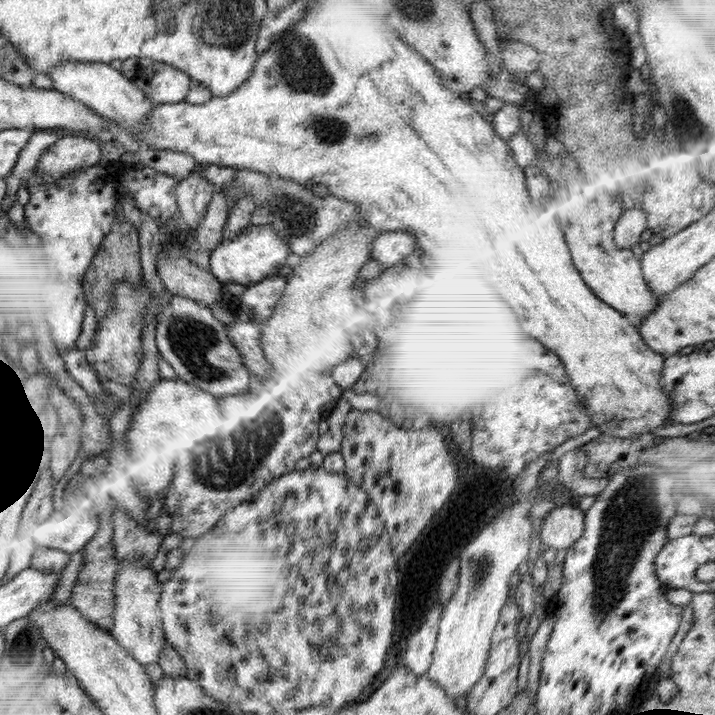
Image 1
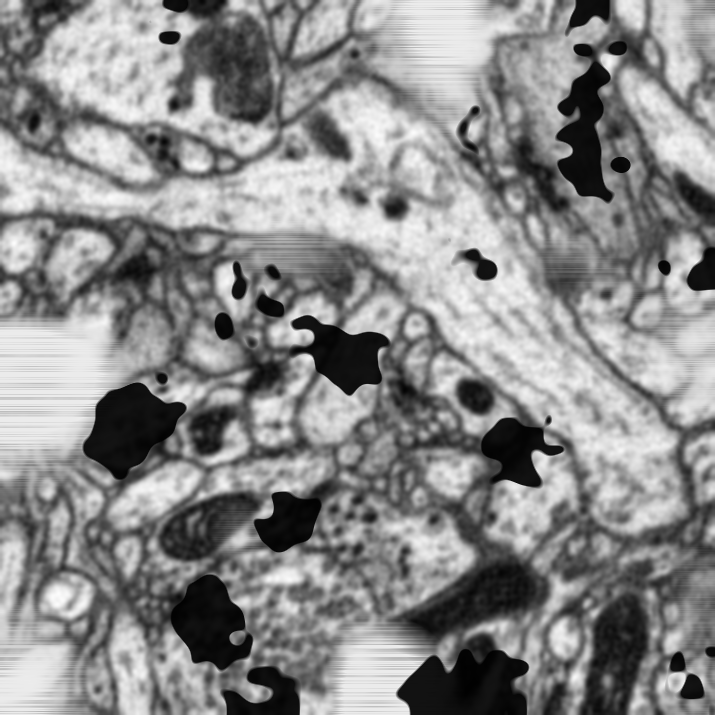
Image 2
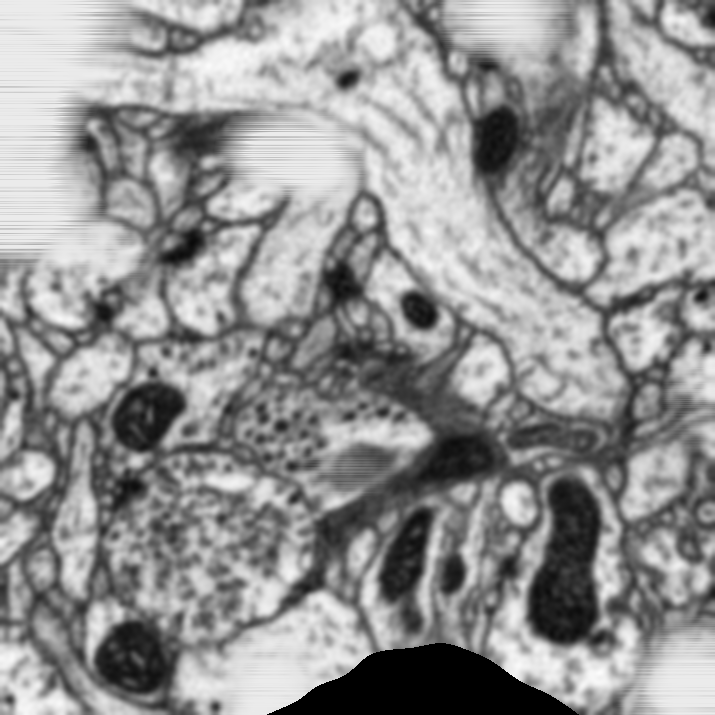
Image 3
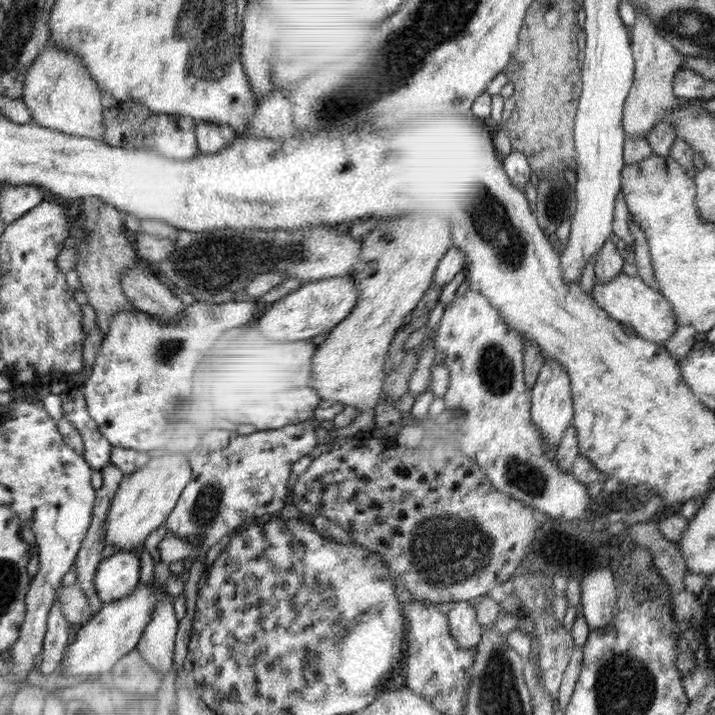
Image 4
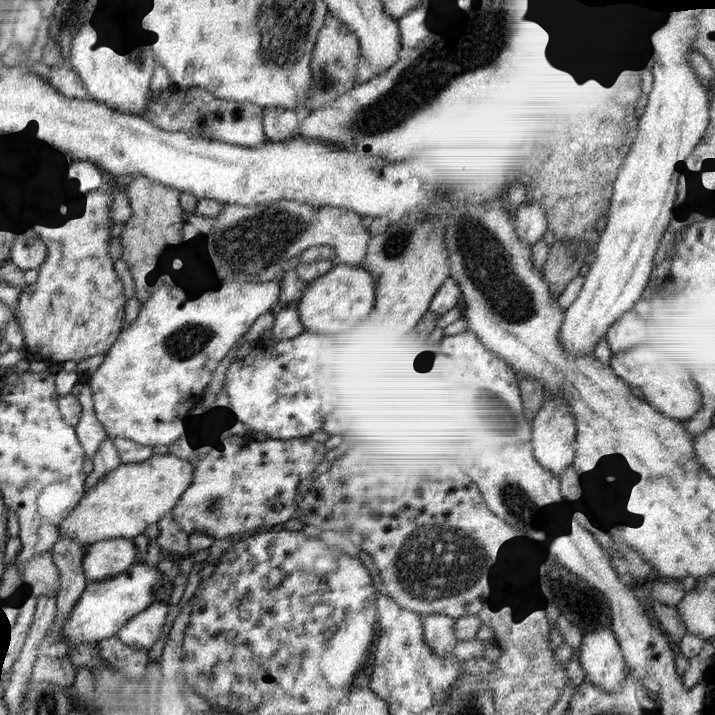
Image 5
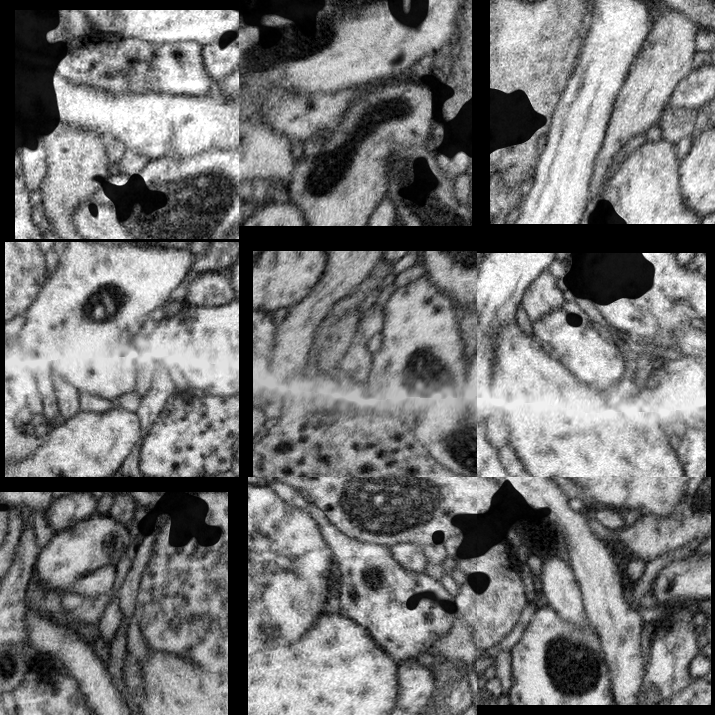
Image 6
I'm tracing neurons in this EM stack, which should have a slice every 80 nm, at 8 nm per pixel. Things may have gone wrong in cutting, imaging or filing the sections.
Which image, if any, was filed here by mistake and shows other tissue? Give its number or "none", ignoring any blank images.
none

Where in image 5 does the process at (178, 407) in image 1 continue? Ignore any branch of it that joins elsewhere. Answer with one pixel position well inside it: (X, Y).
(131, 498)

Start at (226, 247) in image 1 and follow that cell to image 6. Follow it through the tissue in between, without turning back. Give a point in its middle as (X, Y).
(287, 272)

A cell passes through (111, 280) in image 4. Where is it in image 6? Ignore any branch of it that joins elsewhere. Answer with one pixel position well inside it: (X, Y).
(76, 165)

